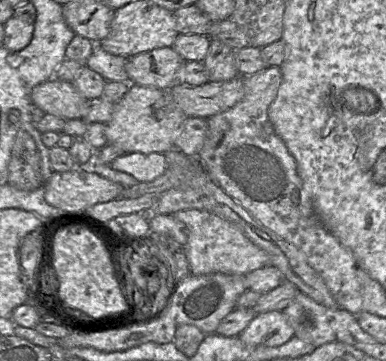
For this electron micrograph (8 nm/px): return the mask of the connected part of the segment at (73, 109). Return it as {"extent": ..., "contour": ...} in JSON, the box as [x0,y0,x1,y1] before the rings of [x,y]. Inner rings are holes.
{"extent":[31,77,87,119],"contour":[[[53,77],[36,85],[31,92],[31,101],[36,107],[63,119],[81,119],[87,100],[73,83]]]}

